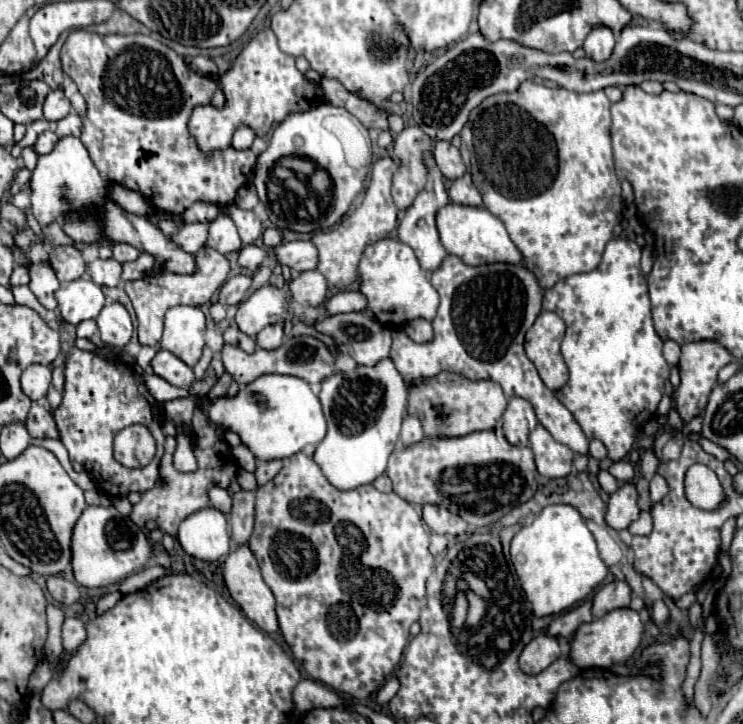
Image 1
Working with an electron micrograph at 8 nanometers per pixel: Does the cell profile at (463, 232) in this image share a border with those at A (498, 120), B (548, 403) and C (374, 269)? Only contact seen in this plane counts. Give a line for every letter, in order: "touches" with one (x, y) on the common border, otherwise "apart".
A: touches (506, 230)
B: touches (483, 263)
C: apart

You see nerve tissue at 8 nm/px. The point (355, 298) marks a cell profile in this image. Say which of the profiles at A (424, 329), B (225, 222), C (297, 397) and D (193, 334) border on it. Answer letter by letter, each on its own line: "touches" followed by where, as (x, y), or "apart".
A: apart
B: apart
C: apart
D: apart

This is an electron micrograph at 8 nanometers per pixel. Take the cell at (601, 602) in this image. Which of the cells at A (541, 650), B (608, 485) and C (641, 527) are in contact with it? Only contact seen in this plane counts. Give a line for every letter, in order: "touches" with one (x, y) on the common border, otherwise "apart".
A: apart
B: apart
C: apart

